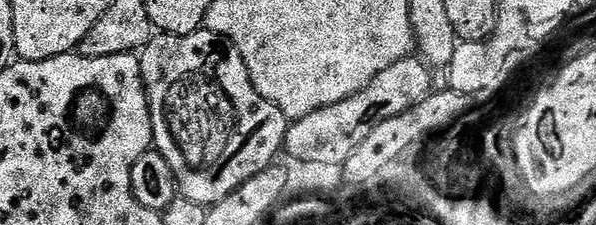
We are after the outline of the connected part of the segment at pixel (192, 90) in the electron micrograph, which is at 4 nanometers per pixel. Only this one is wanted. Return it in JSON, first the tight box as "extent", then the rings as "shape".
{"extent":[139,30,289,206],"shape":[[[200,30],[184,36],[156,35],[142,49],[139,65],[143,71],[143,84],[148,97],[163,96],[163,112],[167,115],[167,128],[183,156],[167,156],[175,171],[178,191],[208,206],[219,204],[233,190],[237,190],[253,174],[272,167],[275,155],[284,151],[289,121],[273,102],[269,102],[253,86],[249,70],[237,50],[237,46],[221,34]]]}

